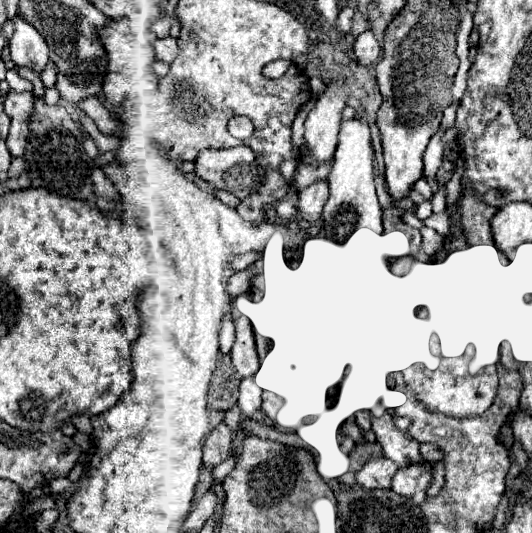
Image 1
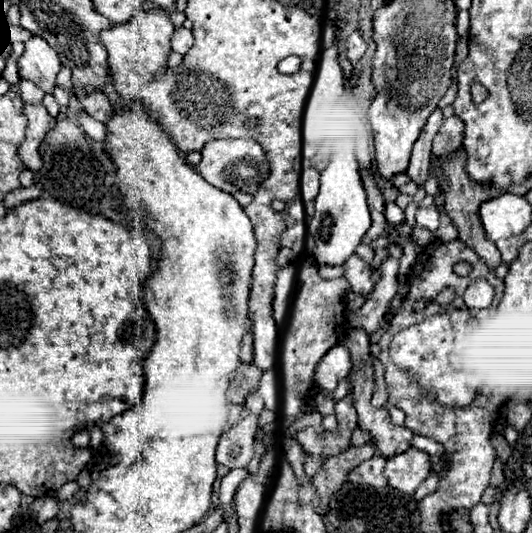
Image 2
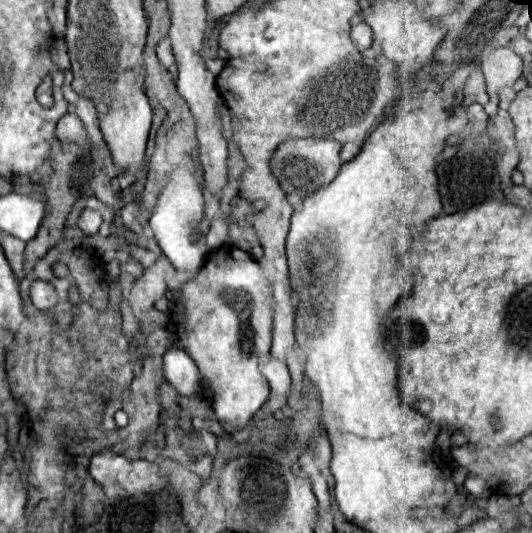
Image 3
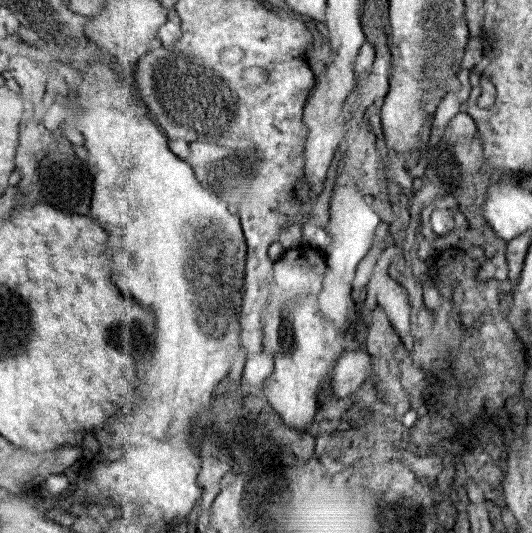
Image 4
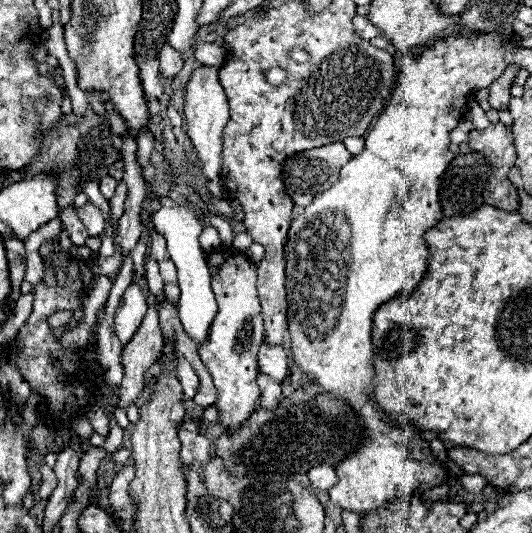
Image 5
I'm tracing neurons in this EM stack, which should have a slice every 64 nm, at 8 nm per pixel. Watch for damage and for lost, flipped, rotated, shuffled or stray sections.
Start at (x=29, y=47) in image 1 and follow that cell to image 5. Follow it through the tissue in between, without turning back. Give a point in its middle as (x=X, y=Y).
(x=500, y=93)

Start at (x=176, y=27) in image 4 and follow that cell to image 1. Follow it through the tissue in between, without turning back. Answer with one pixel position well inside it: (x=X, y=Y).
(x=166, y=49)

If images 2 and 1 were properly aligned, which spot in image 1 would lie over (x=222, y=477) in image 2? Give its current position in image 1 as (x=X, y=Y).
(x=206, y=480)

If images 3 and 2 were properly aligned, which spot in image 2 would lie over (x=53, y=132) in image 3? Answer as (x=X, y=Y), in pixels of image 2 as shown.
(x=469, y=131)

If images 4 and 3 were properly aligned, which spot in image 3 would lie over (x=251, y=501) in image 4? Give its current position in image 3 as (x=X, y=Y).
(x=280, y=501)

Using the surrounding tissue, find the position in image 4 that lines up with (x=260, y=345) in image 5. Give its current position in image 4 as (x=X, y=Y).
(x=271, y=345)

